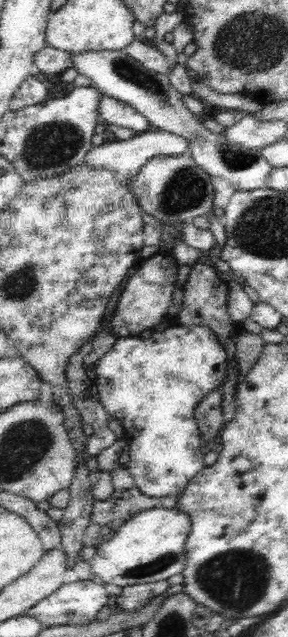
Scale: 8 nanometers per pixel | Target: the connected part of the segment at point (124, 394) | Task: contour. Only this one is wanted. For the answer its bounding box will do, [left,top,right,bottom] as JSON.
[93,323,229,497]

